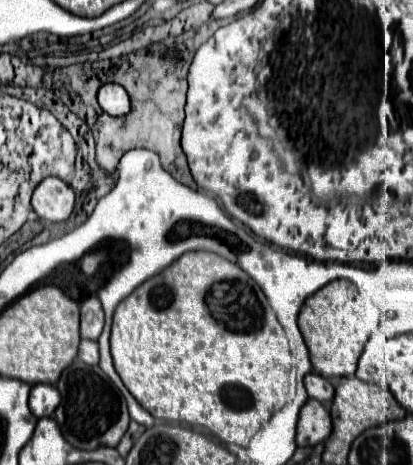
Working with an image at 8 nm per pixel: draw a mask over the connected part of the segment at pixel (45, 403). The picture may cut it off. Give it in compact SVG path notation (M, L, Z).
M34 384L30 388L28 406L30 406L30 410L32 410L32 414L36 418L52 416L58 402L60 402L60 394L58 394L58 390L54 386L50 386L50 384Z

